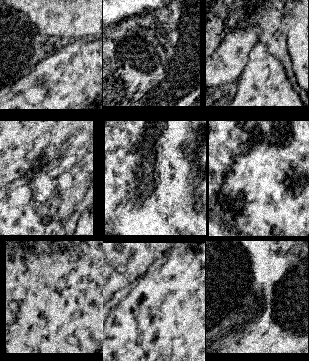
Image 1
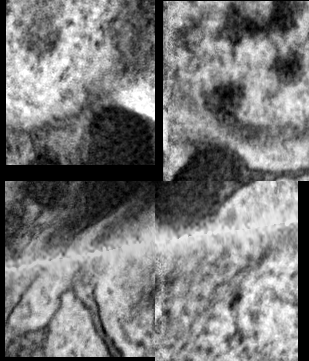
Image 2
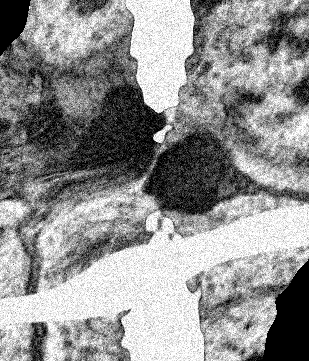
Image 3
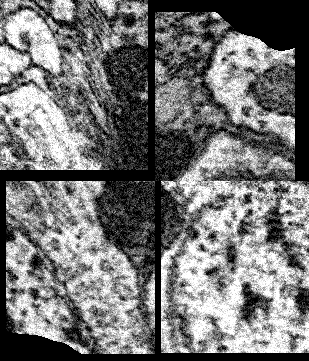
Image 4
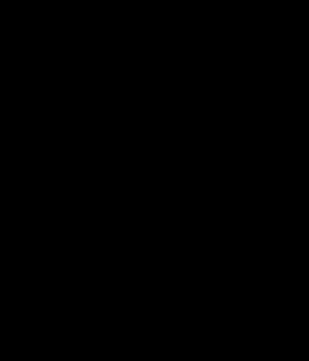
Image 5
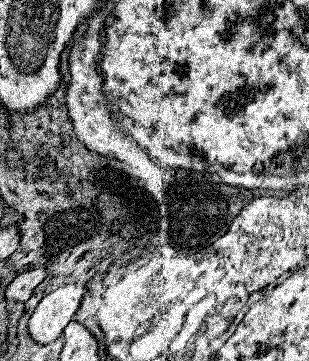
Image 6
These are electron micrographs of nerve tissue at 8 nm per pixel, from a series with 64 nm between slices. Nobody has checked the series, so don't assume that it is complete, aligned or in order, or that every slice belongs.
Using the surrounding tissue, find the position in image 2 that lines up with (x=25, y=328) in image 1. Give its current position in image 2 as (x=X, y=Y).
(x=18, y=81)

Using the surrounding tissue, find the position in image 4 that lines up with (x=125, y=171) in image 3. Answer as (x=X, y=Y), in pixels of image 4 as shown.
(x=112, y=151)

